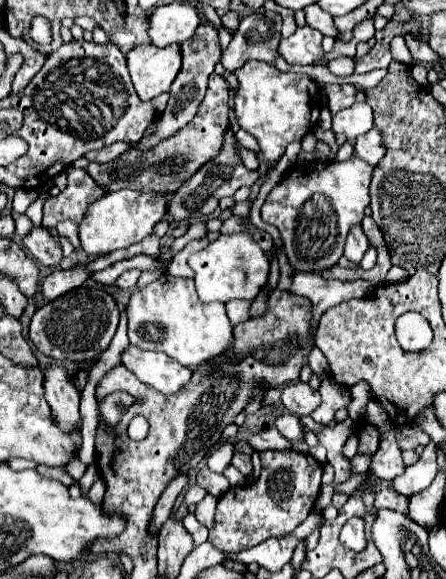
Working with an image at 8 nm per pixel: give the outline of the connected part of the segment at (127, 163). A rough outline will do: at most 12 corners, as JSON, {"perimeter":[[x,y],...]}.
{"perimeter":[[209,77],[191,123],[91,165],[107,191],[177,191],[223,149],[229,89]]}

